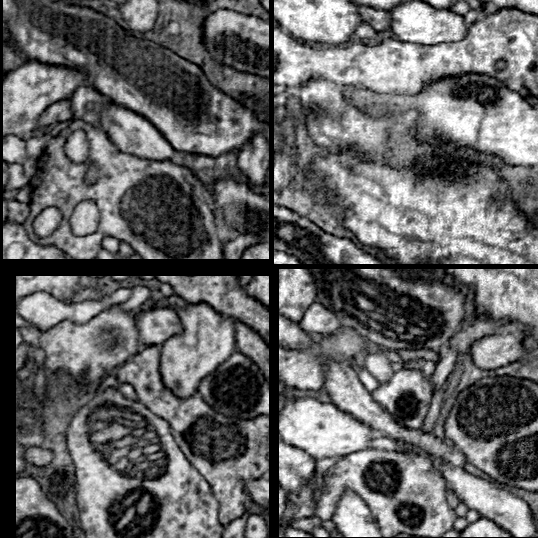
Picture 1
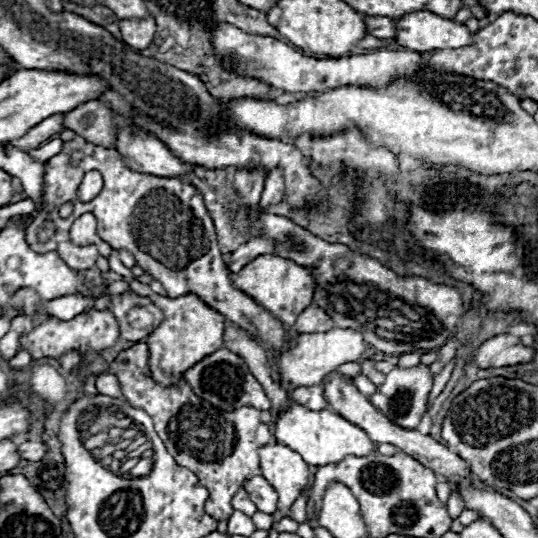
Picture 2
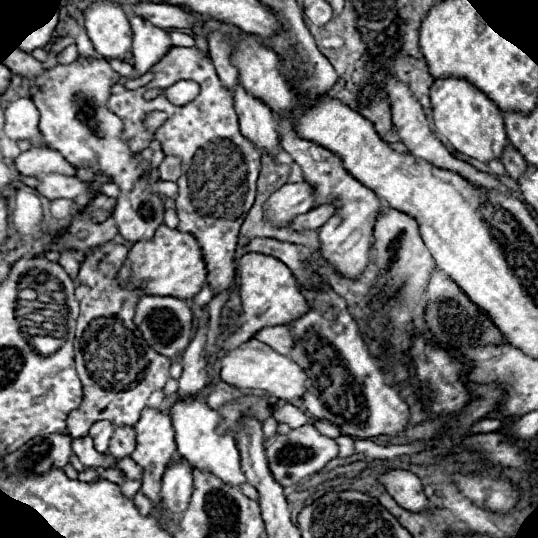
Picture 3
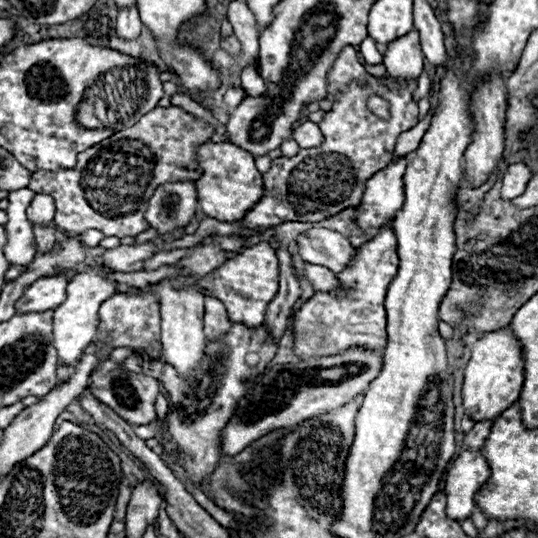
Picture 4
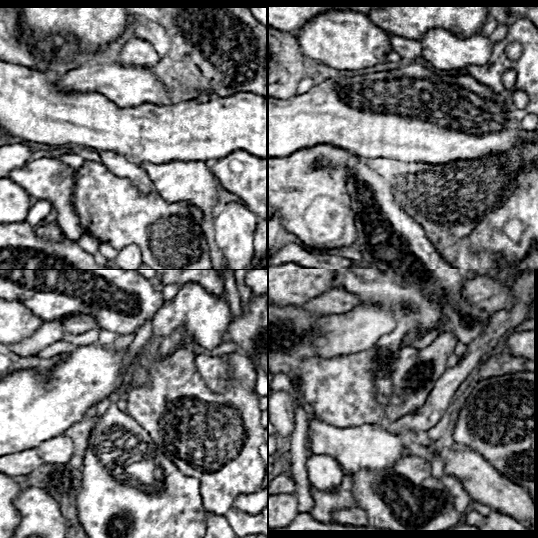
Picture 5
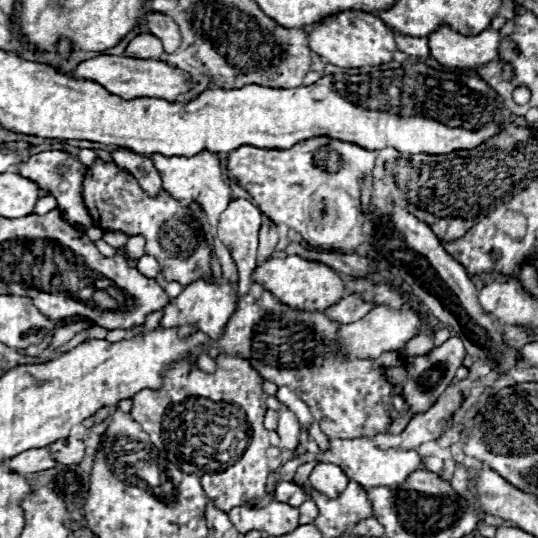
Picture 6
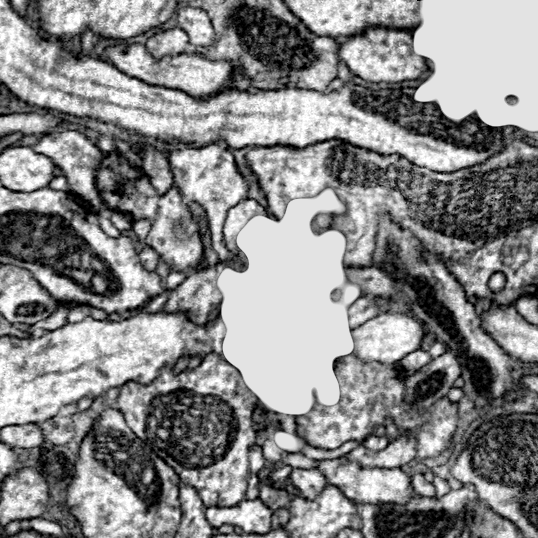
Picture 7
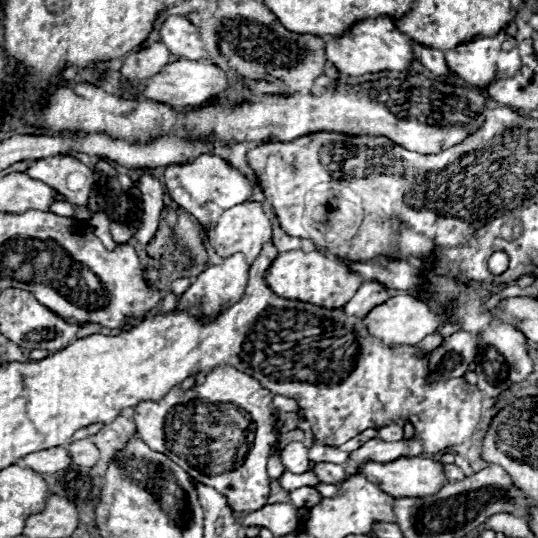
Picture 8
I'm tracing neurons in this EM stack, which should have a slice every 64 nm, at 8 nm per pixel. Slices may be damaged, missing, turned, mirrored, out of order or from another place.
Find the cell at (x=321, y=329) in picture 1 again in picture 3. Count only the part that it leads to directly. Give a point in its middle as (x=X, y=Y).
(x=282, y=340)

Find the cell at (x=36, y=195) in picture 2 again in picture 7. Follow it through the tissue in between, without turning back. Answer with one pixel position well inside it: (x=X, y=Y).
(x=71, y=150)

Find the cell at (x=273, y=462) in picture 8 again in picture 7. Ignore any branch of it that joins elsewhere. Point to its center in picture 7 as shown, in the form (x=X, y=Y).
(x=257, y=462)

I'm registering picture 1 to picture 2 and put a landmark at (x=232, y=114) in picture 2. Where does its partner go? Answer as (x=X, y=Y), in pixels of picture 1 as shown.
(x=234, y=104)

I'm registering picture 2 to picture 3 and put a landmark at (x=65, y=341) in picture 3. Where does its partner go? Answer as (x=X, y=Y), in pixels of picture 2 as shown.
(x=158, y=455)

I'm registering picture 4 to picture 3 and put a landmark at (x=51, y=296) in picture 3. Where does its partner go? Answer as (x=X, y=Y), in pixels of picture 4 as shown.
(x=137, y=94)

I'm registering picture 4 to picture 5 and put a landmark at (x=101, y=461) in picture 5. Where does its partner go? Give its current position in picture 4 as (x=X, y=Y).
(x=108, y=73)

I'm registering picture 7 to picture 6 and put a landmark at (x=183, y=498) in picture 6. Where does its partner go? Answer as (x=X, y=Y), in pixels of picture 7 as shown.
(x=160, y=488)

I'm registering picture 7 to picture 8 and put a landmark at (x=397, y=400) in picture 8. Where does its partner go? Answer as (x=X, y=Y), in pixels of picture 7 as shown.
(x=383, y=412)

